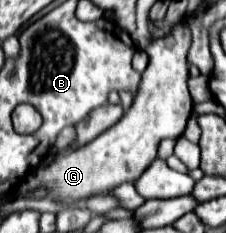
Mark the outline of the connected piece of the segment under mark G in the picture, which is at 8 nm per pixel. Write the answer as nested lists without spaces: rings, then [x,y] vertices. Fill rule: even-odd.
[[[183,22],[173,26],[173,30],[167,36],[153,40],[151,46],[147,48],[149,64],[147,64],[147,68],[143,72],[143,80],[139,82],[139,92],[135,92],[133,104],[123,114],[123,118],[117,124],[113,124],[107,132],[103,132],[101,136],[87,142],[85,146],[73,148],[65,156],[57,156],[55,162],[51,164],[51,168],[39,168],[39,170],[29,172],[21,180],[19,196],[23,198],[35,186],[47,184],[51,188],[51,196],[55,200],[73,204],[73,202],[83,202],[91,194],[103,194],[103,192],[115,188],[121,182],[137,180],[143,174],[143,170],[157,158],[159,142],[165,138],[178,139],[183,134],[183,130],[185,130],[187,118],[191,116],[191,96],[189,96],[189,90],[187,90],[187,78],[189,78],[187,52],[189,52],[189,48],[191,48],[191,32],[187,32],[187,24],[183,24]]]

